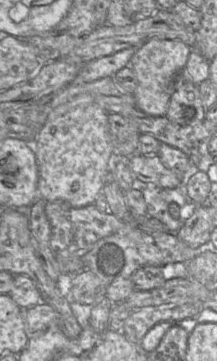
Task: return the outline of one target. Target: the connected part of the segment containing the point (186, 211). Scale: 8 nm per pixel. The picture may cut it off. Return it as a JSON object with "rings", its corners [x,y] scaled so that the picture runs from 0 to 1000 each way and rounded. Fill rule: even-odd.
{"rings":[[[682,507],[677,521],[650,529],[677,562],[677,593],[747,615],[783,645],[816,645],[848,615],[866,609],[912,573],[871,554],[857,537],[857,515],[829,512],[806,524],[728,524]],[[788,562],[829,573],[829,607],[788,601],[774,573]]]}

